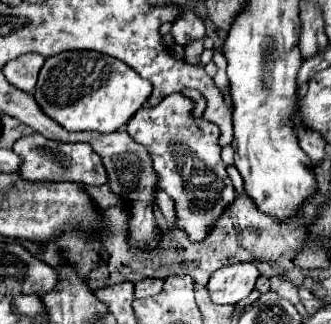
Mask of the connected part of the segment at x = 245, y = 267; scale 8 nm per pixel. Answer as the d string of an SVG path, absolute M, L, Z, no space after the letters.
M253 263L227 265L211 275L207 291L213 303L237 305L255 289L257 277L259 277L259 269Z

